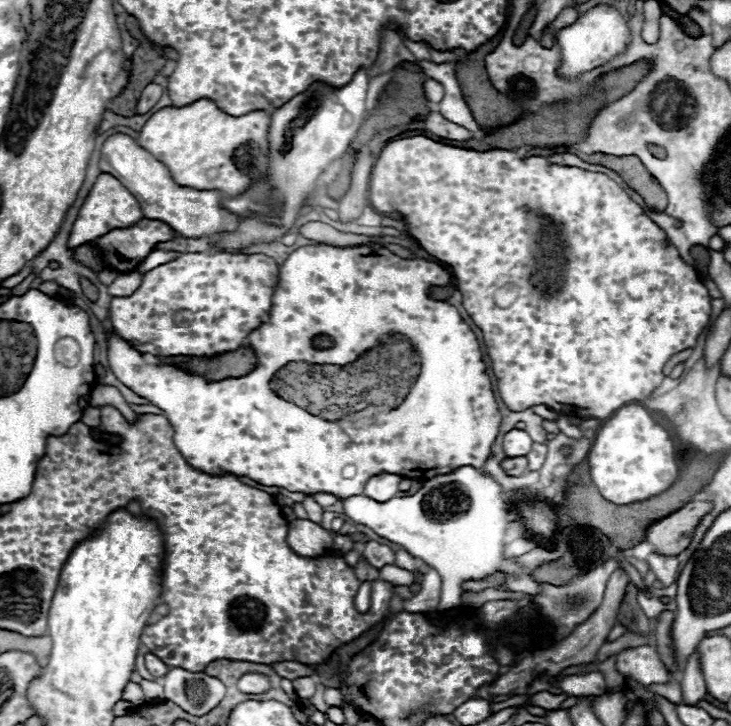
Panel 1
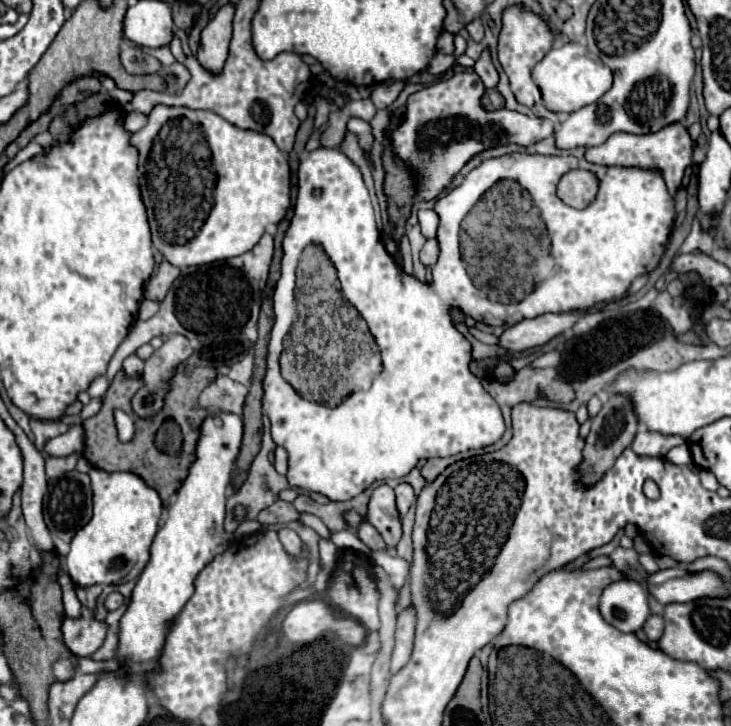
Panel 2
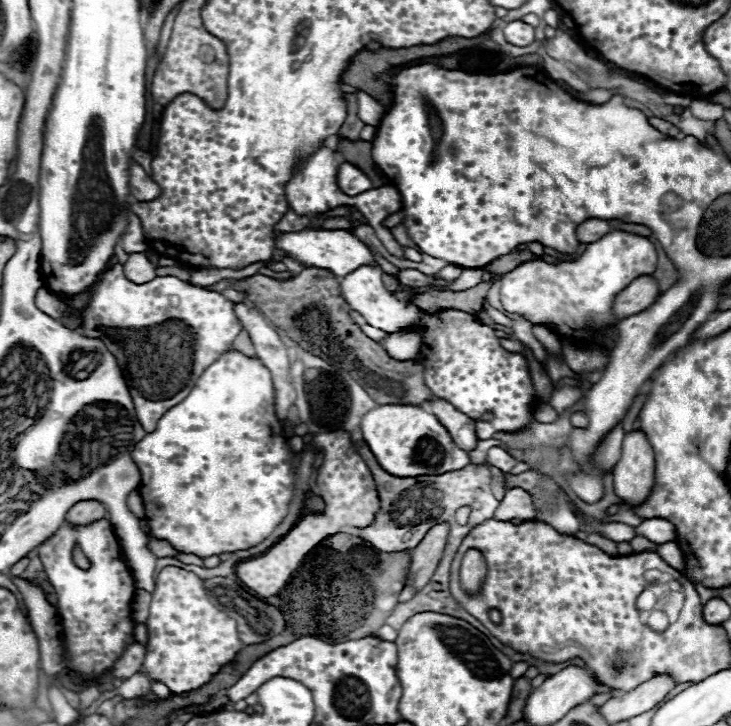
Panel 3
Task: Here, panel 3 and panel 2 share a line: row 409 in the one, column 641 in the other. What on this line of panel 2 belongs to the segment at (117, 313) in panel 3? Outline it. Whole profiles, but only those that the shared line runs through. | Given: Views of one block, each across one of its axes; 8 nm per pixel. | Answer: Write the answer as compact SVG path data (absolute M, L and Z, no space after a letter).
M674 122L674 124L668 124L668 126L664 126L664 130L658 130L654 134L636 136L636 134L616 132L604 144L588 148L584 156L588 162L600 164L600 166L626 166L626 168L660 172L666 186L668 186L668 192L674 196L680 182L682 182L686 168L692 164L692 138L690 138L684 122Z

